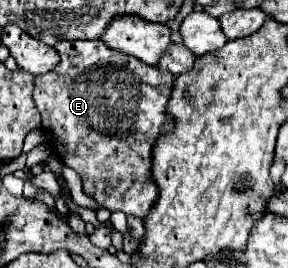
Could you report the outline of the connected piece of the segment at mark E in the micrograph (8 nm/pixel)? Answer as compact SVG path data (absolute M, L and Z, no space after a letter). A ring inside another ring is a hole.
M84 39L76 43L60 41L56 45L60 55L58 67L38 75L34 79L34 101L42 115L42 129L52 131L50 149L72 167L84 183L84 193L96 199L110 211L122 211L144 219L158 201L158 187L152 179L152 147L156 139L172 131L174 121L168 115L168 99L174 85L170 73L162 73L158 67L138 63L132 55L120 55L120 51L108 51L98 39Z

